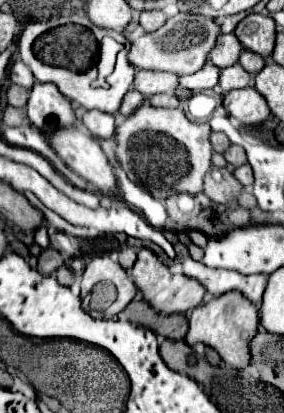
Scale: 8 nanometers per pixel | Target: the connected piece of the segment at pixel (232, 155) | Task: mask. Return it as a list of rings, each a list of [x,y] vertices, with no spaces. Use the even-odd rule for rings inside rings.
[[[231,145],[231,147],[223,153],[223,157],[225,157],[225,159],[227,159],[227,163],[229,163],[229,165],[233,165],[233,167],[239,167],[239,165],[247,163],[247,157],[245,157],[243,147],[237,147],[237,145]]]

